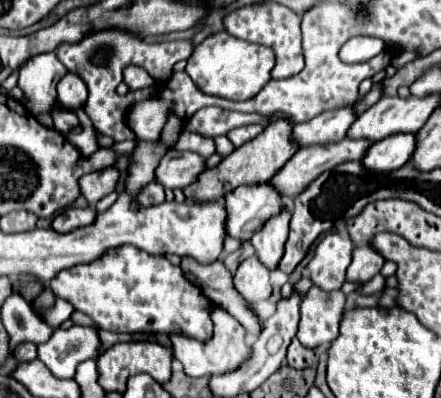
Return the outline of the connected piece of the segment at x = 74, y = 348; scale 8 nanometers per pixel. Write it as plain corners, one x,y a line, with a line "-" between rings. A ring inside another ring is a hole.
58,328
46,344
38,346
38,360
42,360
56,378
74,378
80,362
98,358
98,346
98,328

